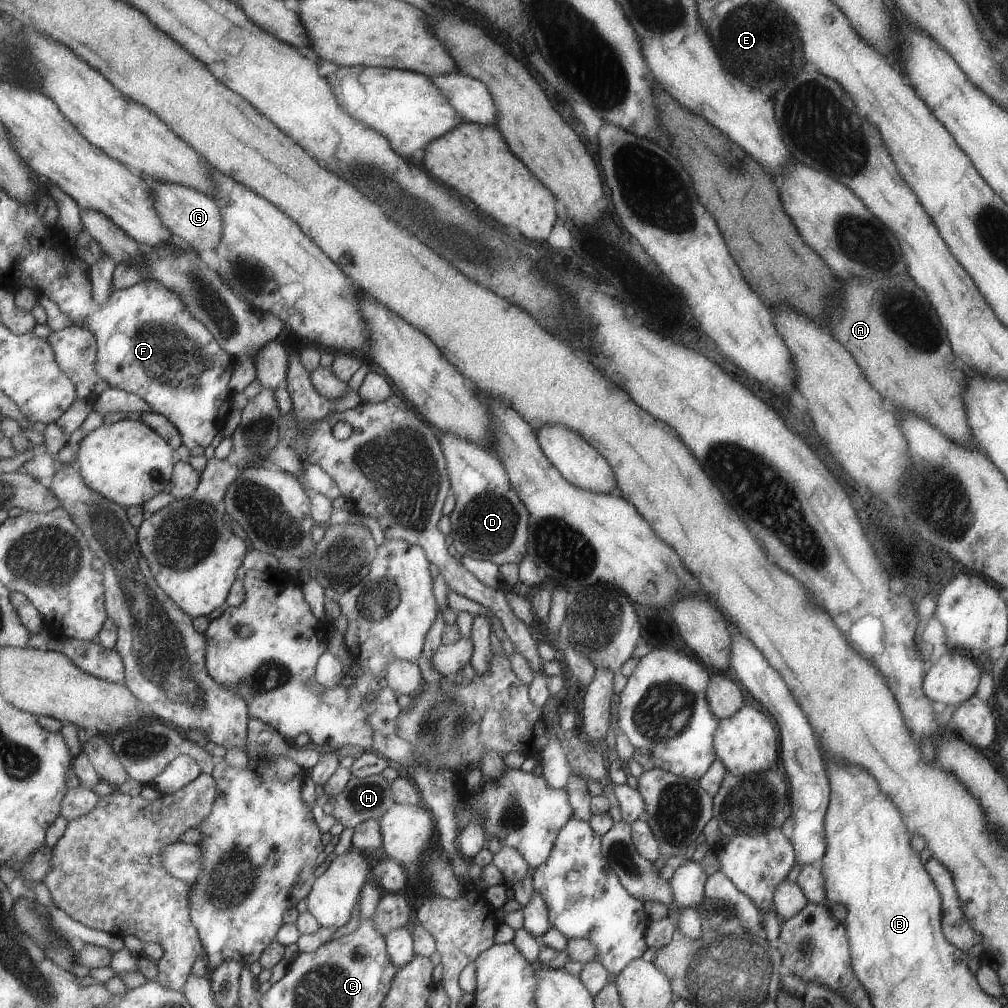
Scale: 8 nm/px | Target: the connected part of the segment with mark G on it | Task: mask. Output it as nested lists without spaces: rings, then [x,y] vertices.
[[[151,181],[156,192],[156,209],[164,223],[177,238],[201,254],[203,250],[216,251],[224,239],[224,214],[220,204],[211,197],[183,185]]]

